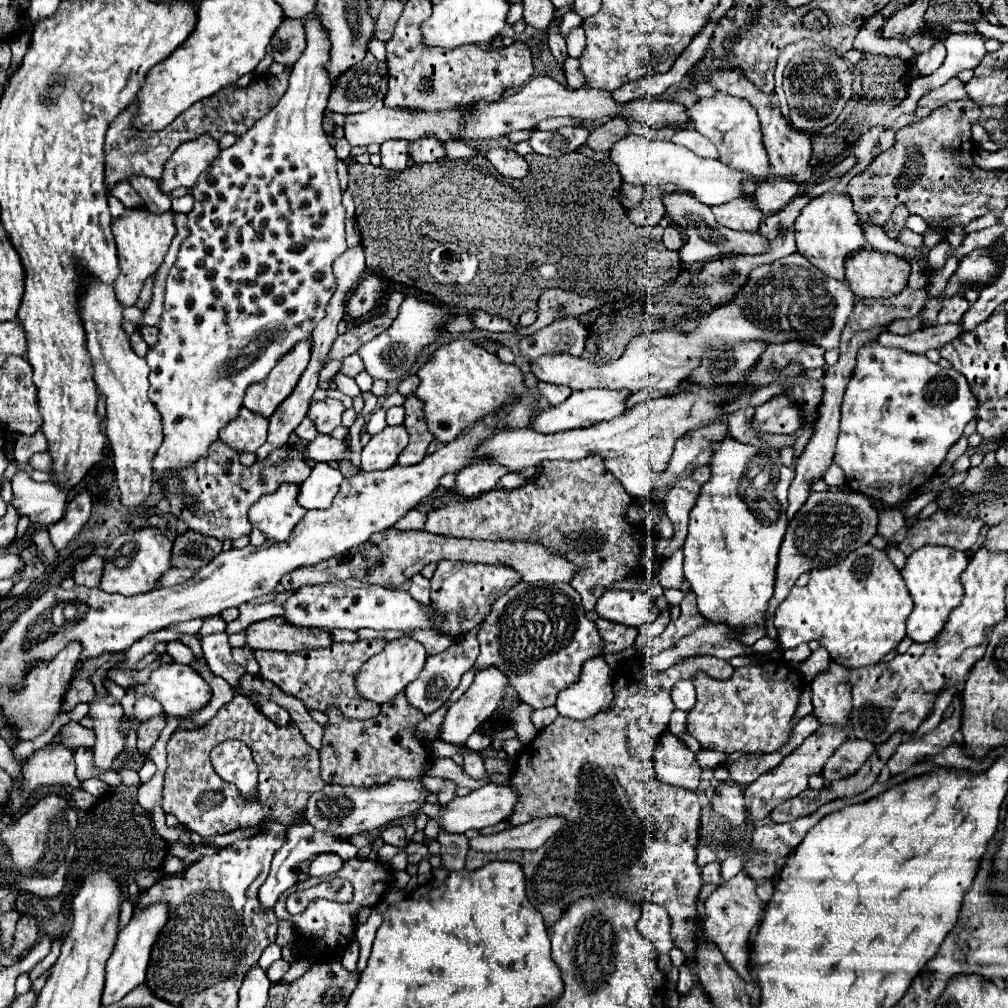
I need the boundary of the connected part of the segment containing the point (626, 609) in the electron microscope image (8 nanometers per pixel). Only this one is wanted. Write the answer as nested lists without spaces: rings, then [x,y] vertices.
[[[607,590],[597,600],[595,612],[599,618],[637,628],[657,618],[655,600],[641,590]]]

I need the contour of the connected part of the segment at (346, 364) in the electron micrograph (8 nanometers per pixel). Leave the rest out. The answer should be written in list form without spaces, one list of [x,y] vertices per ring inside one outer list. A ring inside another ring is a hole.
[[[357,352],[343,358],[343,366],[339,368],[339,372],[345,376],[357,376],[361,370],[363,370],[363,364],[361,364],[361,358],[357,356]]]

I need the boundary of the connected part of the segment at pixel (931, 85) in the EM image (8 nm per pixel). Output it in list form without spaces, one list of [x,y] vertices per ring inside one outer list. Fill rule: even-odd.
[[[951,34],[945,40],[945,48],[947,48],[947,58],[941,64],[939,70],[935,70],[931,76],[921,76],[915,78],[909,86],[907,98],[901,102],[899,108],[893,108],[879,126],[887,126],[891,124],[899,114],[905,112],[913,112],[917,108],[917,100],[921,96],[925,96],[927,92],[943,86],[945,82],[949,82],[953,76],[957,76],[963,70],[973,70],[977,68],[977,64],[981,64],[983,56],[985,56],[985,46],[983,46],[983,36],[981,34]]]

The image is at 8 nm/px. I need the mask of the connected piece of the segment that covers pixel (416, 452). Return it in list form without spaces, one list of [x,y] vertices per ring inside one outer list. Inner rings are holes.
[[[409,396],[403,406],[405,406],[405,422],[403,422],[403,426],[407,428],[411,440],[409,440],[407,448],[399,454],[397,464],[401,464],[401,466],[411,466],[411,464],[419,464],[419,462],[425,458],[427,446],[429,446],[429,442],[433,440],[433,436],[431,436],[431,432],[427,430],[421,402],[419,402],[417,398]]]

